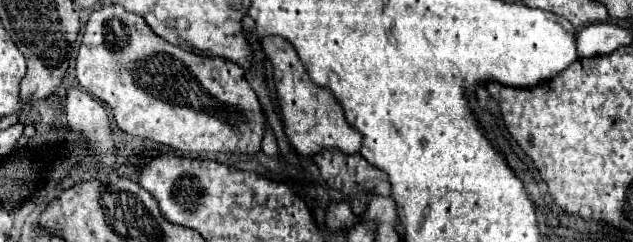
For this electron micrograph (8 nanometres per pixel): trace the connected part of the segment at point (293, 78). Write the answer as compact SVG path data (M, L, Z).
M269 36L262 40L262 48L274 69L277 102L290 144L302 156L312 156L314 152L318 152L318 136L322 136L322 148L338 148L346 154L358 152L362 146L362 134L346 122L340 102L334 96L330 96L330 92L322 86L314 86L314 82L310 82L306 68L302 66L292 42L280 36Z

